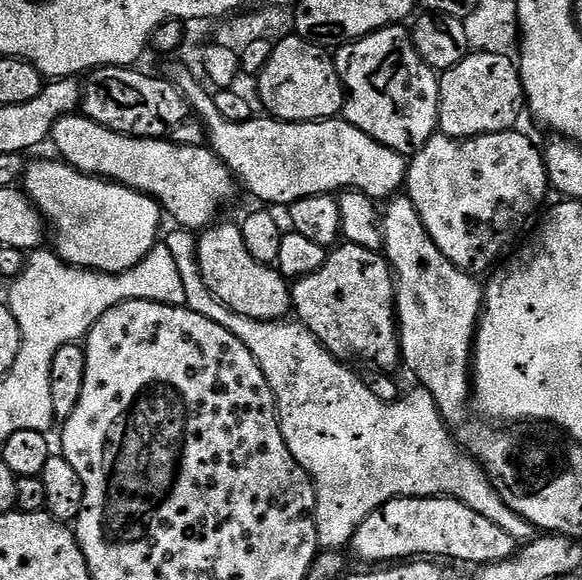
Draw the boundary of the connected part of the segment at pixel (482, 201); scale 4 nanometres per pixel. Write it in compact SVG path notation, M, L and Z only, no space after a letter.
M519 131L481 134L470 136L467 140L436 134L410 157L405 181L406 195L410 196L417 214L421 214L421 222L441 254L465 272L486 273L496 263L494 260L510 246L519 227L538 210L539 203L549 193L540 145L535 145L525 133Z

